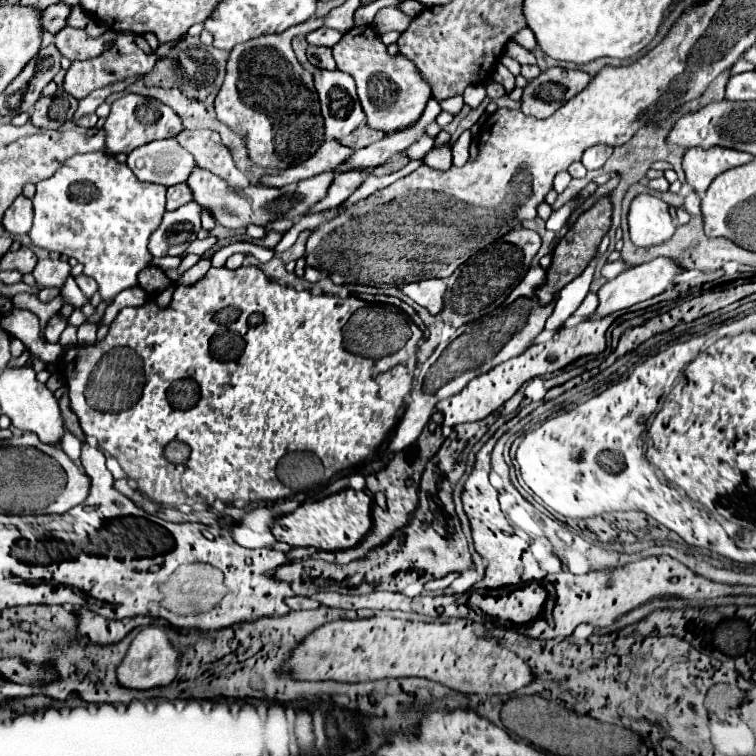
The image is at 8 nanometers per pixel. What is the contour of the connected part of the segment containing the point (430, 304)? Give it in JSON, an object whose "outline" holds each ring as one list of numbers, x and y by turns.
{"outline":[[420,280,416,284,404,284,402,294,406,294,416,304,422,304,430,314,438,314,442,306,442,296,446,290,444,280]]}

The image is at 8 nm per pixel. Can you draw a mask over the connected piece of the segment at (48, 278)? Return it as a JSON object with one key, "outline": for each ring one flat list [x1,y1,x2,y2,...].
{"outline":[[38,260,38,266,32,270,32,276,36,282,40,282,44,288,46,286,62,286,64,280,70,276,70,264,66,260]]}

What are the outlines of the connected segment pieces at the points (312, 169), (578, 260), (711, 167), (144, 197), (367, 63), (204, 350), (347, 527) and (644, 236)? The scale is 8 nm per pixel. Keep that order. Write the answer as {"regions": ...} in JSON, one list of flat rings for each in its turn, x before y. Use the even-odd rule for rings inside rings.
{"regions":[[[326,140,324,144,320,144,320,148,304,162,296,164,296,166,290,166,278,174,272,174,272,176,262,176,260,178,260,184,262,186,272,186,272,188,282,188,286,184,292,184,292,182,300,182,300,180,306,180,306,178,312,178,316,174,322,174,322,172,330,172,332,166,338,166,338,162,344,162,354,150,338,144,336,140]],[[608,196,598,198,588,210,584,210,578,216,578,220,572,224,572,228,566,232,566,236,556,244,556,248,552,252,552,264,546,270,546,282,542,286,538,286,538,290,536,290,536,298,540,304,544,304,544,306,550,304,568,282,572,282,576,276,580,276,584,272,584,268,596,256,600,240,610,230,610,224,612,224,610,216,612,216,612,202]],[[718,148,718,150,688,150,684,154,684,174,686,174,686,182,692,186,692,190,702,196,710,182,736,166,742,166,746,162,750,162,752,156,746,152,736,152,736,150,726,150,726,148]],[[90,152,90,154,74,154,70,156,48,180,36,184,34,194,34,226,30,230,30,238,36,246,66,254,76,258,84,266,84,274,94,278,100,288,100,296,104,300,114,300,126,288,138,284,138,272,148,266,152,260,150,252,146,250,146,242,150,234,158,228,162,220,164,204,166,204,166,188,150,182,138,182,130,168,118,162,104,152]],[[354,26,348,30,332,48,332,56,336,60,336,68,354,78,358,100,366,114,366,124,372,130,394,134,414,126,422,116,426,102,430,100,430,88,422,82,422,78,418,78,418,72,410,66,410,62,406,62,406,58,400,54,390,56,386,52,386,46,380,42,372,26]],[[240,266,236,270,210,268,208,274,196,284,192,286,178,284,172,294,172,302,166,308,160,308,154,298,148,298,146,304,138,308,122,308,118,316,114,318,114,322,110,324,110,330,104,336,104,340,98,340,96,344,90,344,90,346,74,348,74,368,70,376,66,378,70,410,78,416,78,422,84,434,90,438,96,438,100,450,116,458,122,470,126,472,126,476,136,482,138,490,158,504,191,507,195,502,212,505,214,500,230,502,234,498,240,498,244,502,284,500,288,498,288,488,278,480,276,464,288,450,314,452,322,460,326,478,332,478,336,472,356,468,358,464,362,464,376,452,376,448,394,430,398,422,398,410,402,408,406,396,412,390,412,378,416,368,414,350,416,350,416,340,420,338,422,338,422,332,402,312,394,310,392,306,378,306,378,304,368,306,364,300,356,296,348,296,342,300,338,296,326,296,326,294,314,296,306,290,298,292,290,286,280,286,276,282,270,282,264,276,264,272,256,266],[192,380,198,384,198,394,192,394],[170,440,182,440,190,446,192,452,186,464,174,466,172,462,164,458,164,446]],[[352,488,342,490,338,494,332,494,324,500,312,502,312,504,302,504,294,512,278,516,276,522,272,524,272,534,278,542,286,542,292,548,318,548,326,552,338,552,338,550,348,550,354,548,364,540,364,536,372,528,372,518,370,518,370,506,372,498,366,492,356,492]],[[640,194,634,198,628,214,630,240,638,248,658,246,672,238,676,226,668,214,668,204,656,196]]]}

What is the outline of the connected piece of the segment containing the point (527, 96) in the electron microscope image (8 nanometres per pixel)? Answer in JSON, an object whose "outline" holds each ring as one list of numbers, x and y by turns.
{"outline":[[550,68,538,78,530,80,522,98,522,112,534,118,552,116,562,104,582,92,590,82,590,76,578,70]]}

